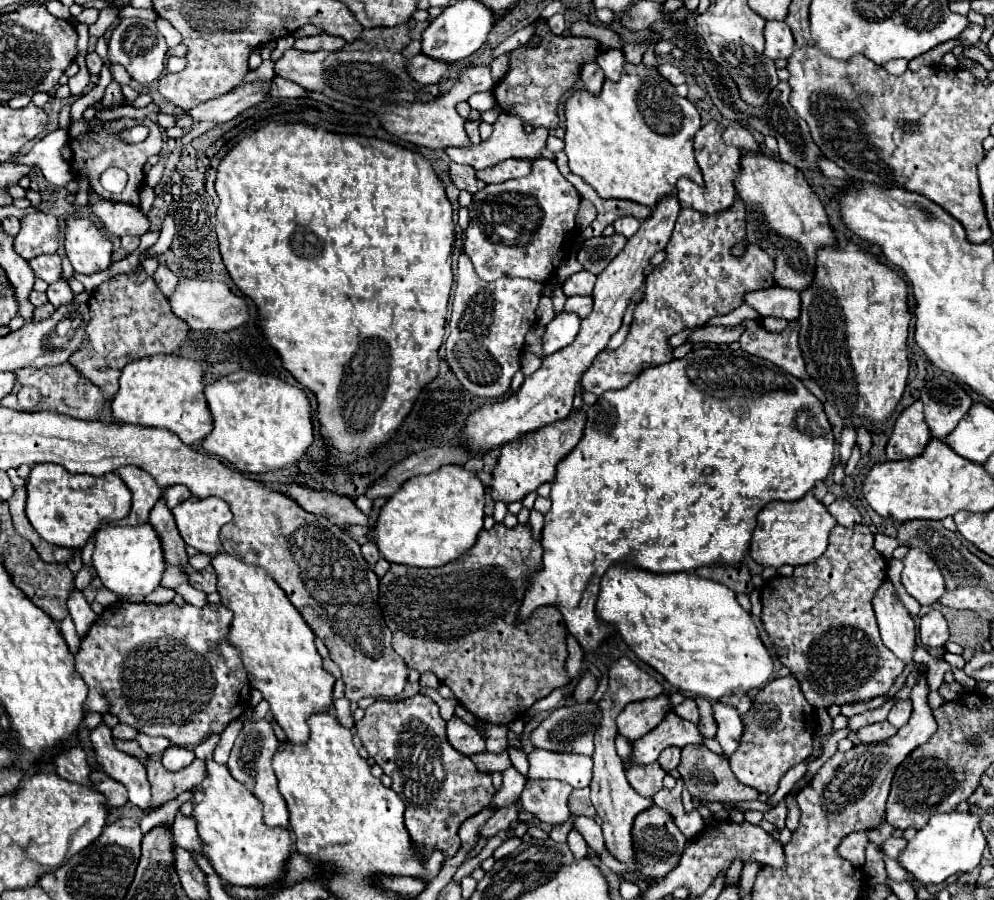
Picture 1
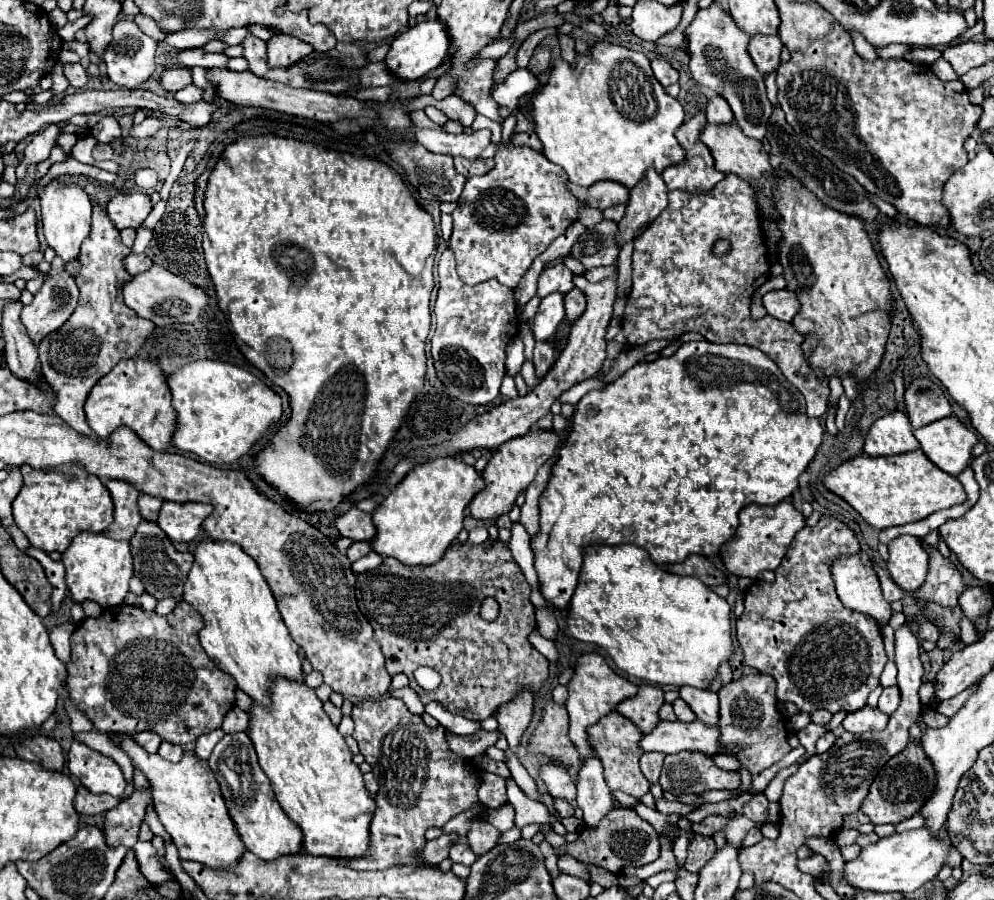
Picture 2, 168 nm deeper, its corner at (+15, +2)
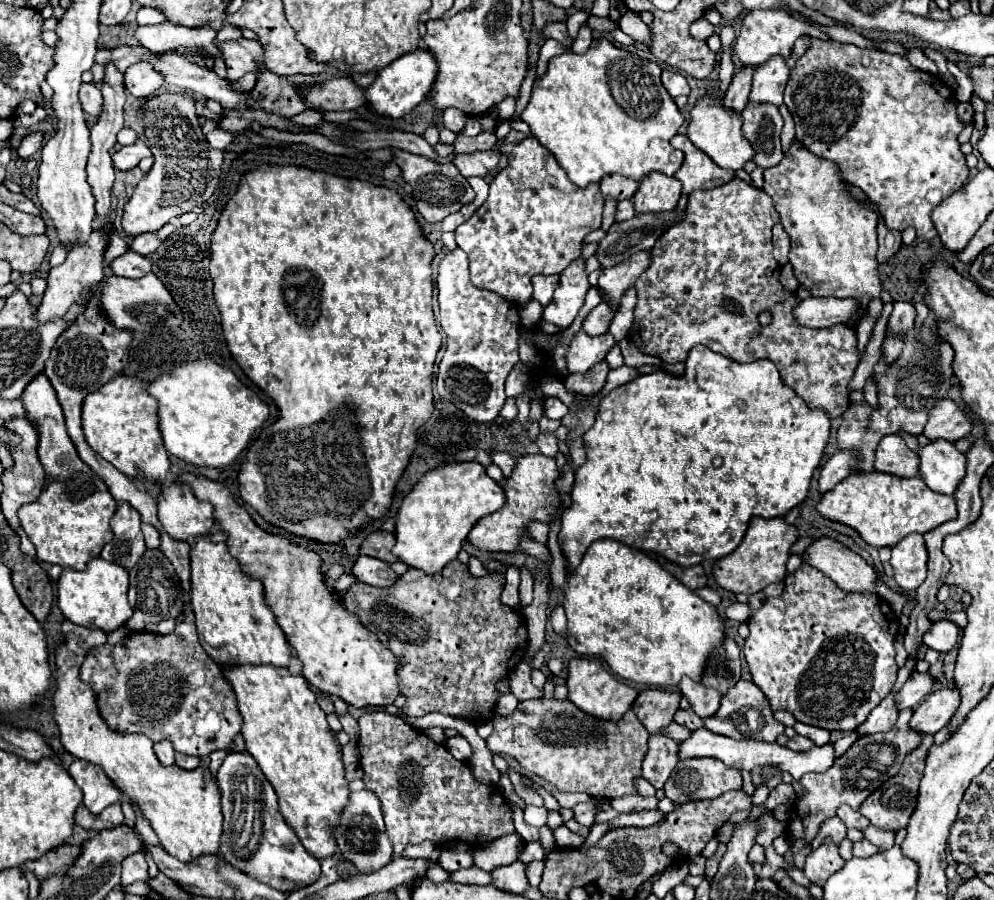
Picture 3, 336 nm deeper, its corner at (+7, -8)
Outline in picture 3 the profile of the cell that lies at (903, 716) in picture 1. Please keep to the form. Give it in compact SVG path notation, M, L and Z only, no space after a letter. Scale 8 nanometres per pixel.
M913 673L911 679L907 679L907 683L903 685L903 689L897 693L895 705L899 711L903 709L915 709L927 693L931 693L933 687L933 677L929 673Z

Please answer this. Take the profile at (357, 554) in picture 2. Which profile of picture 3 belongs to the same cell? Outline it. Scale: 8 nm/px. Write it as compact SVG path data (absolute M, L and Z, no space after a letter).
M359 555L351 571L359 581L365 581L375 587L389 587L397 579L397 575L391 571L391 567L385 561L367 555Z

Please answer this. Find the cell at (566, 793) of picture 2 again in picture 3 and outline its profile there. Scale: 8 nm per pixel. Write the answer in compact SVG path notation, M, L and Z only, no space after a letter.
M577 803L573 807L573 813L575 813L575 819L579 825L591 827L595 821L595 815L597 815L597 807L593 807L593 803Z

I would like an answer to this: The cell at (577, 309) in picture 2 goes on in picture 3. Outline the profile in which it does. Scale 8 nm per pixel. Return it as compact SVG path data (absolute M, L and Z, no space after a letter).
M599 303L599 305L583 319L583 327L581 327L581 329L583 329L587 335L603 335L603 333L609 329L611 321L613 321L613 313L609 311L607 303Z

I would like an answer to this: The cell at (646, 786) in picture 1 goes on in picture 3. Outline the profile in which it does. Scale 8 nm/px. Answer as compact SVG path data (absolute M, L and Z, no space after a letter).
M531 699L521 701L513 715L497 715L497 725L487 739L487 749L495 755L511 755L533 775L547 779L557 791L587 793L591 797L637 795L635 781L641 777L641 763L649 749L649 731L627 711L619 721L601 721L585 715L569 701Z

